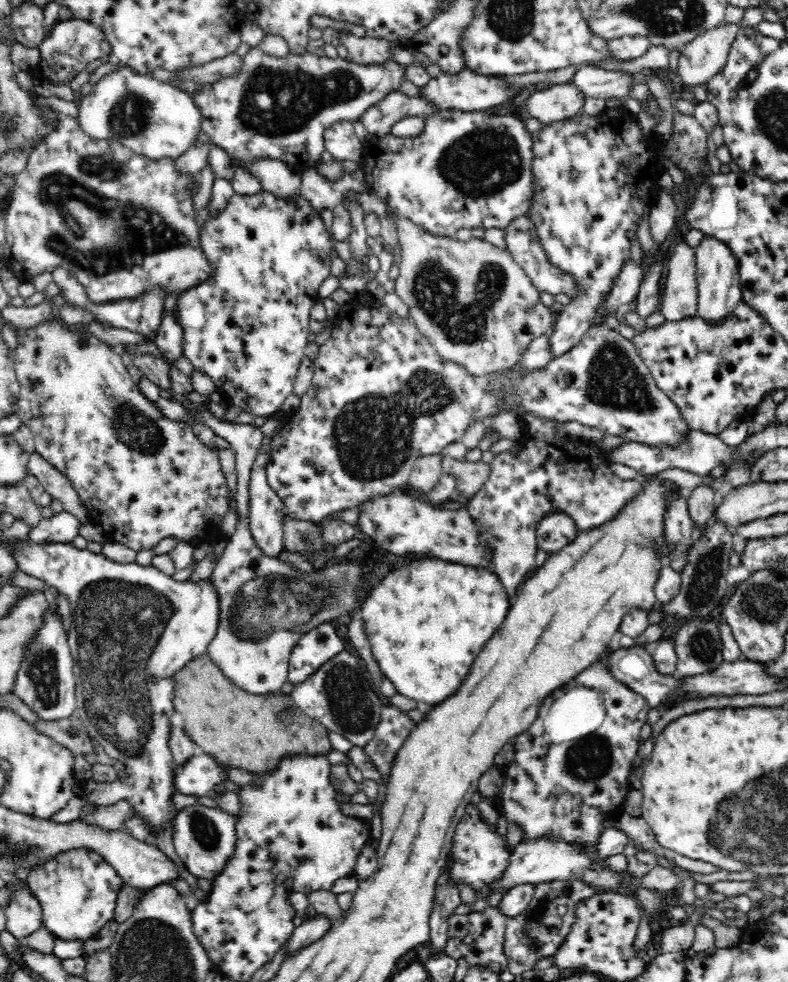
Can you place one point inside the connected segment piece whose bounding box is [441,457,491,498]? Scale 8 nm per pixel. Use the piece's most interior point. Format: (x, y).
(470, 476)

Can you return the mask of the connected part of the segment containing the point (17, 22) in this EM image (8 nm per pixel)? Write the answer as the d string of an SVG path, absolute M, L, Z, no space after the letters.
M28 1L13 9L11 28L13 38L26 48L37 48L45 42L44 11Z

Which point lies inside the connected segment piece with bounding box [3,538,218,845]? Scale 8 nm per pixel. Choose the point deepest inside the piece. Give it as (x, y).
(133, 628)

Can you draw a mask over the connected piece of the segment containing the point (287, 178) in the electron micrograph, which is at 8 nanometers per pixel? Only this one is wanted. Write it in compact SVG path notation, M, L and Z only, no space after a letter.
M262 159L256 164L242 165L235 162L235 166L250 169L252 175L260 180L263 190L286 201L300 197L301 173L290 169L286 163L276 159Z

